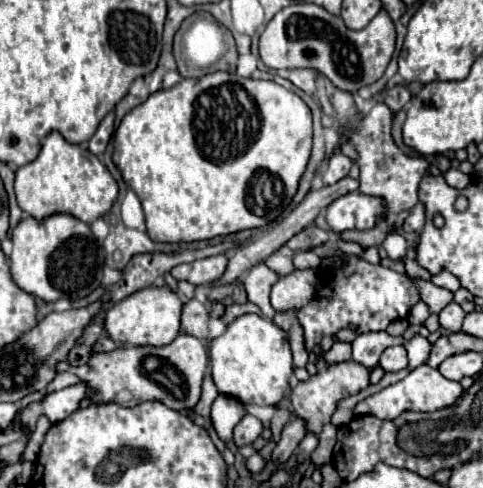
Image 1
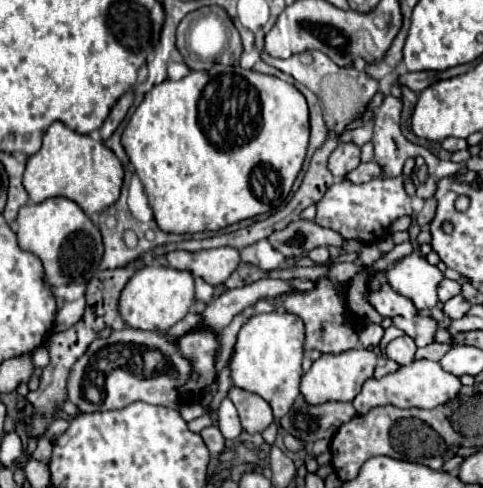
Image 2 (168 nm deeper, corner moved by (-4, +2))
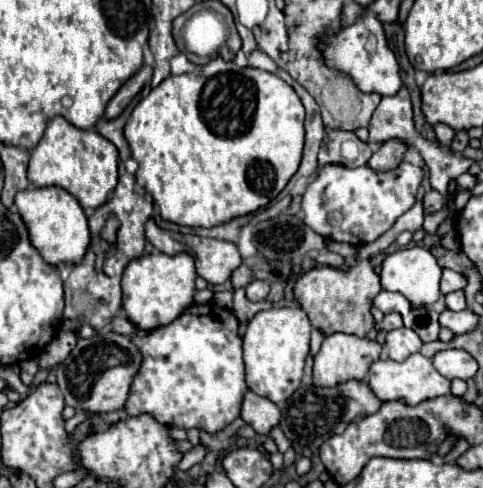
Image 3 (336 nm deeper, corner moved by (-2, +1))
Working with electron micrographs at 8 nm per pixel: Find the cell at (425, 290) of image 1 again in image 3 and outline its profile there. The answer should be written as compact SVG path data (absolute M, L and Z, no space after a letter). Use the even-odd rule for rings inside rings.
M454 270L442 272L442 280L440 280L442 294L450 294L454 290L464 290L464 286L466 286L466 278L460 272L454 272Z

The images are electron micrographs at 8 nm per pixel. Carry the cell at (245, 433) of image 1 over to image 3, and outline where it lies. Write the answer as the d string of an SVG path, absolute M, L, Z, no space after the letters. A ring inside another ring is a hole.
M248 390L242 400L240 418L258 434L268 434L270 428L280 422L280 408L274 402Z

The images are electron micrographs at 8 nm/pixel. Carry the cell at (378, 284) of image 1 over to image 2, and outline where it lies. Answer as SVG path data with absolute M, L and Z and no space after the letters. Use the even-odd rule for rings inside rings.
M388 283L382 285L380 291L368 291L368 301L372 303L372 307L382 315L382 317L396 317L402 315L406 319L414 317L418 313L418 309L414 307L414 303L402 295L398 295Z

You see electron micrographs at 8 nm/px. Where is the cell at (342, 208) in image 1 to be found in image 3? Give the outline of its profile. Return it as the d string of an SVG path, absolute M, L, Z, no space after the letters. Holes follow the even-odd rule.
M402 162L396 170L388 172L374 172L368 166L324 166L302 196L304 222L328 240L348 242L352 246L374 242L414 206L422 176L422 168L410 162Z

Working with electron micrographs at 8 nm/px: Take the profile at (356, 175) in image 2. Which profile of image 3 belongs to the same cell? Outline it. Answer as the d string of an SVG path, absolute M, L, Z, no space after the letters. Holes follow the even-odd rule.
M388 140L388 142L384 142L384 144L372 154L372 158L368 160L368 166L370 166L374 172L394 170L394 168L402 162L406 150L408 150L408 148L406 148L402 142Z

